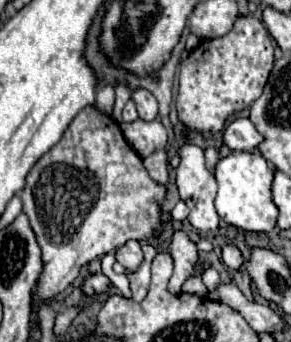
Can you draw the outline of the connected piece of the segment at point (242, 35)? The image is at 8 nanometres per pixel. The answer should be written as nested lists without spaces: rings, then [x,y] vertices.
[[[253,16],[237,18],[233,30],[221,38],[201,42],[183,62],[179,72],[177,114],[189,130],[219,132],[233,112],[251,106],[263,92],[273,68],[273,44],[267,28]]]

